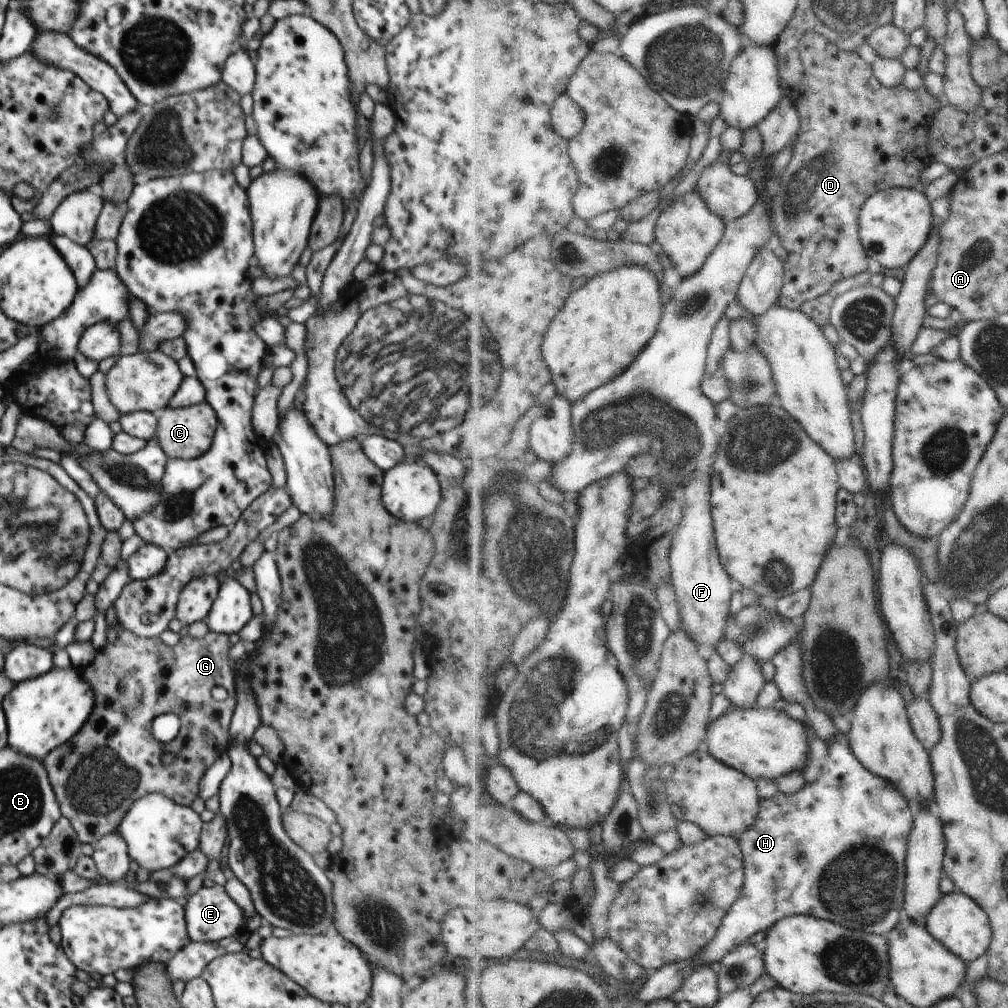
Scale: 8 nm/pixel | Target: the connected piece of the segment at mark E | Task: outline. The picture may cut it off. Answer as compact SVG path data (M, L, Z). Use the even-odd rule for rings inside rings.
M215 885L212 888L201 887L194 895L187 898L185 922L188 937L193 942L219 942L224 938L235 936L243 929L245 922L244 912L226 893L224 886Z

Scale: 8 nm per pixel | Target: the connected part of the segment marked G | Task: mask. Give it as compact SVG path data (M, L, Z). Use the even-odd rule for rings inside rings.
M116 622L114 628L108 627L107 637L108 642L106 646L98 651L94 661L88 664L84 668L80 668L80 679L87 683L93 691L94 705L92 712L88 716L88 719L83 723L83 726L79 729L79 732L70 738L68 742L62 744L59 748L52 750L43 760L42 765L46 770L49 784L54 792L56 801L59 803L61 816L65 817L72 826L74 832L76 832L77 840L82 844L89 844L94 846L102 839L102 836L112 833L118 827L120 821L122 821L123 815L130 809L130 806L140 798L143 798L149 793L161 793L166 797L169 797L173 802L180 804L181 806L191 807L194 798L199 796L199 785L201 779L205 776L206 770L226 751L228 750L231 742L229 734L229 727L234 715L235 707L237 706L237 686L236 686L236 674L230 666L230 650L231 643L229 636L223 633L209 632L207 636L202 639L196 639L192 636L184 636L174 647L166 646L159 637L155 638L139 638L134 634L131 634L128 630L125 630L118 622ZM214 687L222 687L228 693L228 698L218 702L212 698L211 690ZM166 712L172 712L178 716L181 721L180 733L172 742L168 744L161 744L152 736L152 728L154 718L159 715L166 714ZM164 752L172 752L177 758L176 762L170 765L166 765L160 761Z

